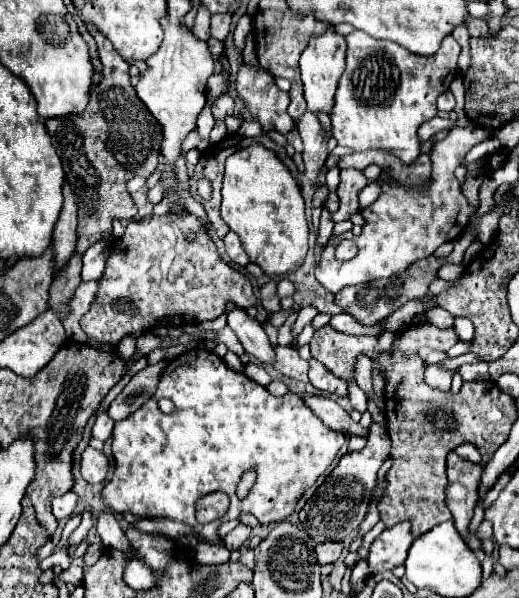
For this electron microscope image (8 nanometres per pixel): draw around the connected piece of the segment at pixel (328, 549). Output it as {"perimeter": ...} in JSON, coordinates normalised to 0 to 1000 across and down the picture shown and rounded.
{"perimeter":[[[624,906],[624,910],[609,910],[609,936],[613,943],[644,943],[655,933],[659,923],[659,910],[655,906]]]}

